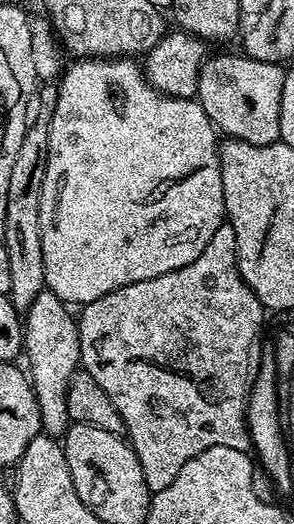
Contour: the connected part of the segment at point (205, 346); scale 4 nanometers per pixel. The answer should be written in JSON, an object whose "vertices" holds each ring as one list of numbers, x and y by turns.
{"vertices":[[230,223,217,227,213,239,205,247,205,251,201,251,201,255,193,259,193,263,169,271,165,275,157,275,157,279,129,283,125,287,109,291,109,295,101,295,101,299,82,306,80,313,83,314,78,314,77,320,81,369,97,381,98,386,109,395,110,402,120,412,126,440,131,442,137,455,137,463,141,463,141,475,145,475,145,483,151,488,152,493,165,491,165,487,169,487,169,483,177,479,177,471,181,471,181,467,185,467,189,459,201,455,201,451,209,451,209,447,237,447,237,451,242,453,251,449,251,436,247,430,247,400,261,363,263,345,261,340,259,341,259,336,263,333,265,310,257,295,243,282,243,276,239,274,237,235]]}

